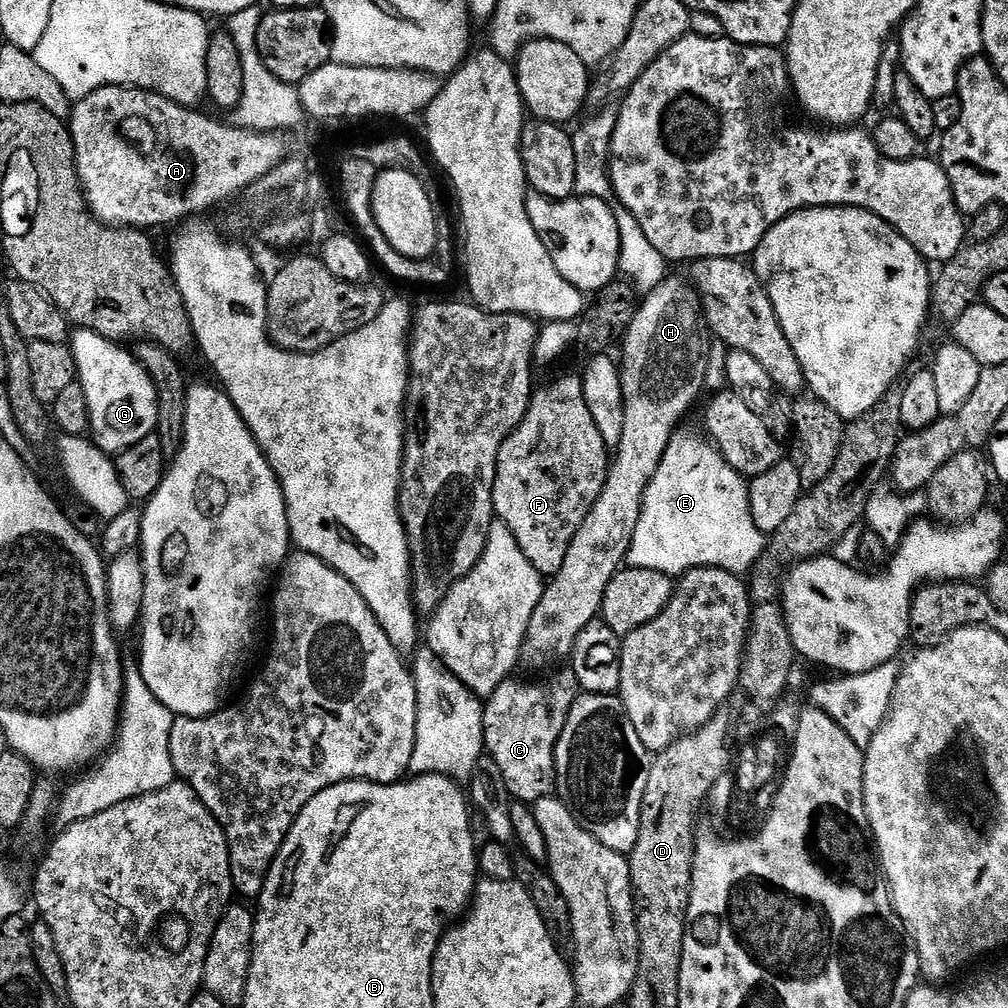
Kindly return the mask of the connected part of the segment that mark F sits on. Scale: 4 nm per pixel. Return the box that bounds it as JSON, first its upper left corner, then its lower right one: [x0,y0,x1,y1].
[492,375,610,578]

